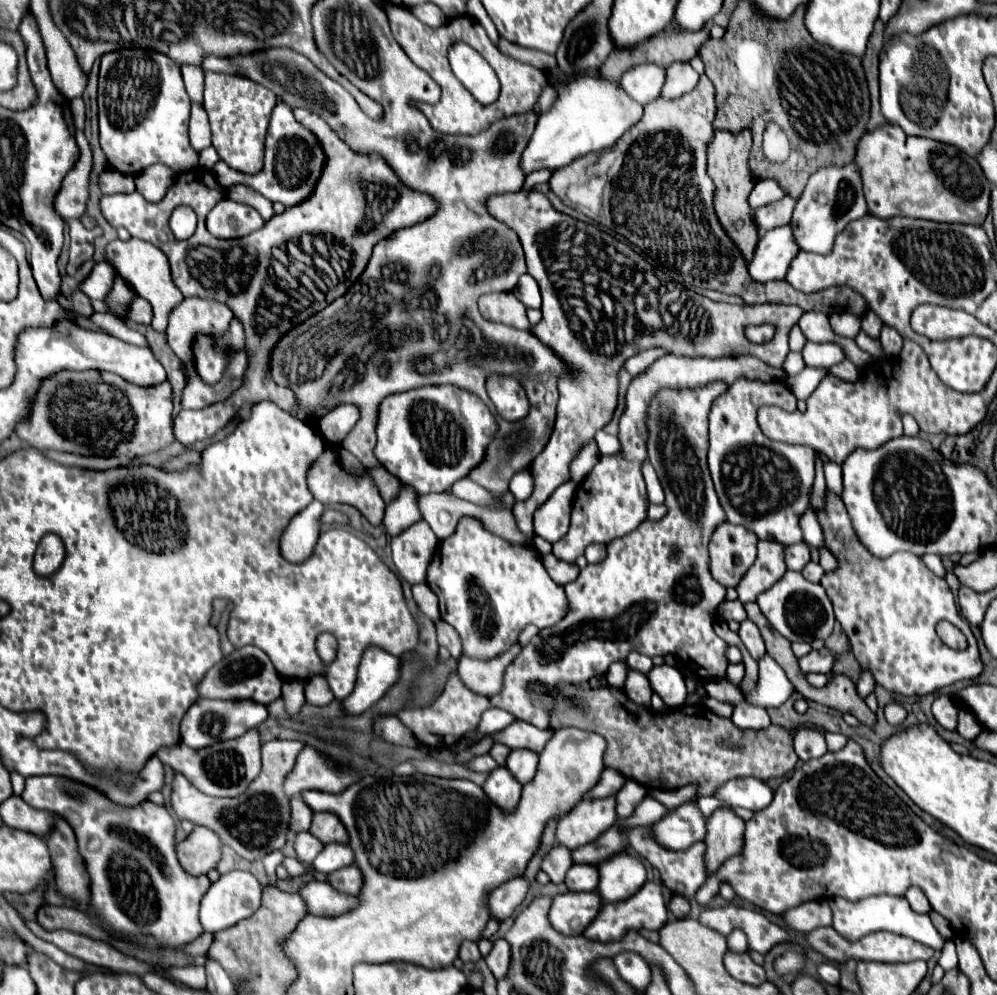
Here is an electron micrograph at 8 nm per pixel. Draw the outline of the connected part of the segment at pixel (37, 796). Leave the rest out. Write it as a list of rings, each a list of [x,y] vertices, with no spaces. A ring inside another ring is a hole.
[[[40,775],[28,777],[22,799],[36,807],[56,811],[62,819],[70,823],[76,833],[80,853],[88,865],[90,873],[90,891],[92,891],[92,911],[100,915],[104,921],[112,925],[112,929],[130,935],[152,935],[166,947],[176,947],[190,943],[202,933],[202,925],[198,921],[198,907],[202,895],[208,891],[210,881],[206,875],[192,877],[188,875],[174,853],[174,819],[166,811],[166,807],[156,805],[152,801],[142,801],[134,807],[114,805],[104,793],[96,787],[80,785],[80,781],[72,781],[68,777],[56,775]]]

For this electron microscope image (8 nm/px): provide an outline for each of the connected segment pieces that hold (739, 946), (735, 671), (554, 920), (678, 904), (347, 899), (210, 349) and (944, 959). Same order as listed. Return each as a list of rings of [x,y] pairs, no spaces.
[[[734,931],[732,935],[728,935],[728,951],[732,951],[732,953],[744,953],[744,951],[748,951],[746,935],[742,931]]]
[[[740,661],[740,663],[732,663],[732,665],[728,665],[728,673],[726,673],[726,677],[728,677],[728,681],[732,681],[736,687],[740,685],[740,681],[742,681],[742,677],[744,677],[744,663]]]
[[[564,893],[556,895],[548,921],[562,935],[580,935],[596,917],[602,899],[598,893]]]
[[[672,895],[668,907],[670,907],[670,911],[672,911],[676,917],[682,917],[682,915],[688,915],[688,911],[690,911],[690,901],[688,901],[686,897],[682,897],[682,895]]]
[[[316,879],[302,885],[300,897],[312,915],[338,915],[350,911],[356,905],[356,897],[340,895],[330,885]]]
[[[232,319],[230,331],[224,337],[198,337],[196,345],[196,369],[204,381],[216,383],[222,377],[226,367],[226,353],[230,349],[244,349],[244,331],[242,325]]]
[[[948,941],[948,943],[944,945],[942,957],[940,957],[938,963],[940,963],[940,967],[942,967],[944,971],[958,967],[958,955],[956,955],[956,949],[954,949],[954,943],[952,943],[952,941]]]

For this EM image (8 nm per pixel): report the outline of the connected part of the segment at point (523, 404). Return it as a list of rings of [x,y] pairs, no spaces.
[[[500,373],[488,375],[486,389],[497,413],[504,419],[520,421],[528,415],[528,395],[514,377]]]

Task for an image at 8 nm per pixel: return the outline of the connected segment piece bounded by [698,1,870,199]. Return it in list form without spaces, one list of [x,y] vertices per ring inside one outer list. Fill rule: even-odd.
[[[742,1],[732,13],[724,37],[708,39],[700,47],[698,57],[704,61],[706,75],[716,87],[714,129],[740,131],[744,127],[744,117],[748,117],[748,127],[754,133],[750,171],[756,179],[776,179],[786,195],[798,199],[812,173],[822,167],[848,165],[848,125],[864,125],[866,129],[870,117],[866,77],[858,57],[838,53],[812,39],[804,27],[804,7],[798,7],[790,19],[776,21],[756,15],[752,7]],[[746,37],[758,41],[766,41],[768,37],[774,63],[774,81],[768,87],[752,89],[738,75],[734,53],[738,39],[742,41]],[[770,119],[790,139],[790,157],[786,163],[770,163],[762,153],[762,133]]]

